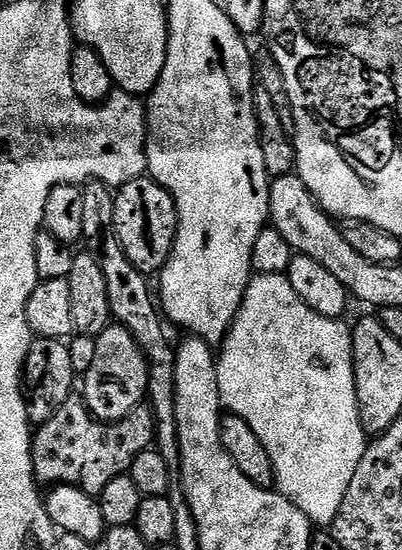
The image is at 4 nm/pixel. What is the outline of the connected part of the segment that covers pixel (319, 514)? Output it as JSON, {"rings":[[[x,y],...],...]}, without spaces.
{"rings":[[[256,274],[243,294],[243,303],[221,344],[223,402],[251,426],[265,445],[275,467],[279,494],[305,513],[312,524],[334,524],[349,493],[357,465],[369,446],[369,432],[359,413],[352,332],[335,317],[319,315],[295,291],[290,278]]]}

